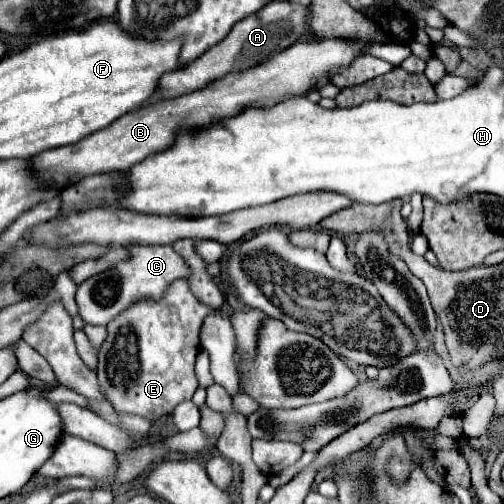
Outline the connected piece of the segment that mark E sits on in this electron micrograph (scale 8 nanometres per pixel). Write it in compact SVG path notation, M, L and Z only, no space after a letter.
M175 280L161 300L143 298L107 324L109 334L99 348L97 374L115 410L157 420L171 414L179 402L191 400L197 390L193 366L199 352L199 328L207 314L217 310L203 306L191 294L187 280Z

